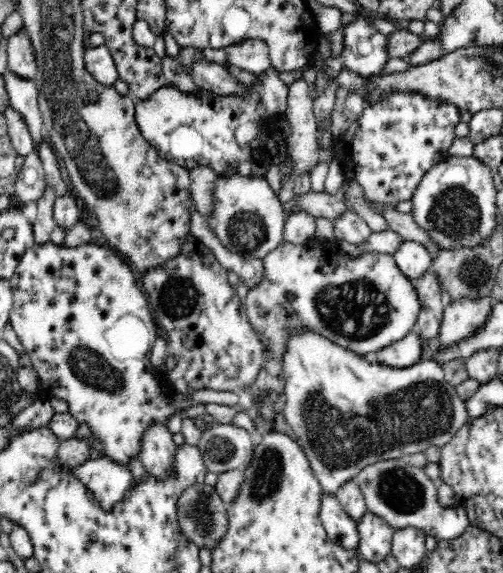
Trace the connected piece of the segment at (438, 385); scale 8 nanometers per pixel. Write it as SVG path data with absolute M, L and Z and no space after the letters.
M286 327L286 343L284 343L284 351L282 351L281 359L283 369L282 377L286 384L283 396L283 414L288 425L290 425L294 433L296 433L296 443L299 443L299 446L306 454L310 466L312 466L312 471L316 478L318 478L323 493L335 494L340 485L354 479L364 467L368 467L368 465L372 465L373 463L424 452L425 449L432 446L443 448L469 419L465 401L460 399L455 388L446 382L446 378L444 378L444 368L442 368L442 365L438 364L436 360L428 359L405 368L390 367L371 360L369 356L358 355L358 353L354 353L351 349L342 347L311 329L305 329L305 327L296 327L296 331L293 331L291 327Z

